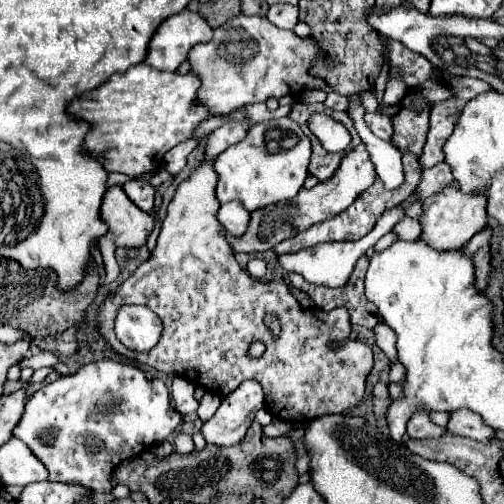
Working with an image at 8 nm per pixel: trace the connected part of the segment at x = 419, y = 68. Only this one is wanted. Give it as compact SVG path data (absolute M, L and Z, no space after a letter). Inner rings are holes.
M390 39L388 57L390 57L390 65L392 65L394 71L396 69L404 71L402 79L404 79L404 83L408 87L416 87L416 85L428 81L432 77L432 73L434 73L434 67L426 57L406 49L400 41Z

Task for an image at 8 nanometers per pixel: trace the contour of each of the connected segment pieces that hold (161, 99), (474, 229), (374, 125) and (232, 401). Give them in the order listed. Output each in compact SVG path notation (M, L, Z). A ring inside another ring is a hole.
M140 63L122 75L112 75L98 89L76 97L68 111L92 125L86 135L86 147L94 155L104 155L108 171L150 173L156 169L158 158L162 159L178 143L188 141L196 127L212 117L204 105L194 105L198 87L200 77L196 73L166 73Z
M452 181L440 193L430 195L424 201L424 213L420 217L422 239L434 249L458 249L470 241L474 233L478 233L486 225L486 205L488 197L484 193L464 193L458 181Z
M366 113L364 115L364 121L366 121L366 125L368 125L368 129L376 135L376 137L380 137L380 139L384 139L384 141L388 141L390 137L392 137L392 121L390 121L390 117L388 115L384 115L384 113Z
M258 381L240 383L222 403L214 417L204 423L202 435L208 443L236 445L246 435L256 413L264 407L264 393Z

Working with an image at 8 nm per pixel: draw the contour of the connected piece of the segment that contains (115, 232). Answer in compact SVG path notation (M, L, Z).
M110 187L102 199L102 219L108 223L108 233L100 239L100 253L104 257L104 265L106 265L105 283L114 282L119 273L120 267L115 259L114 251L116 247L142 247L148 243L148 235L154 231L154 219L150 217L150 213L144 213L142 209L138 209L122 191L122 187Z

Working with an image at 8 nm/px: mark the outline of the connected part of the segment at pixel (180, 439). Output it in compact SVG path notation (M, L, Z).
M179 433L175 438L175 448L178 453L188 454L194 451L194 443L192 436L184 433Z

